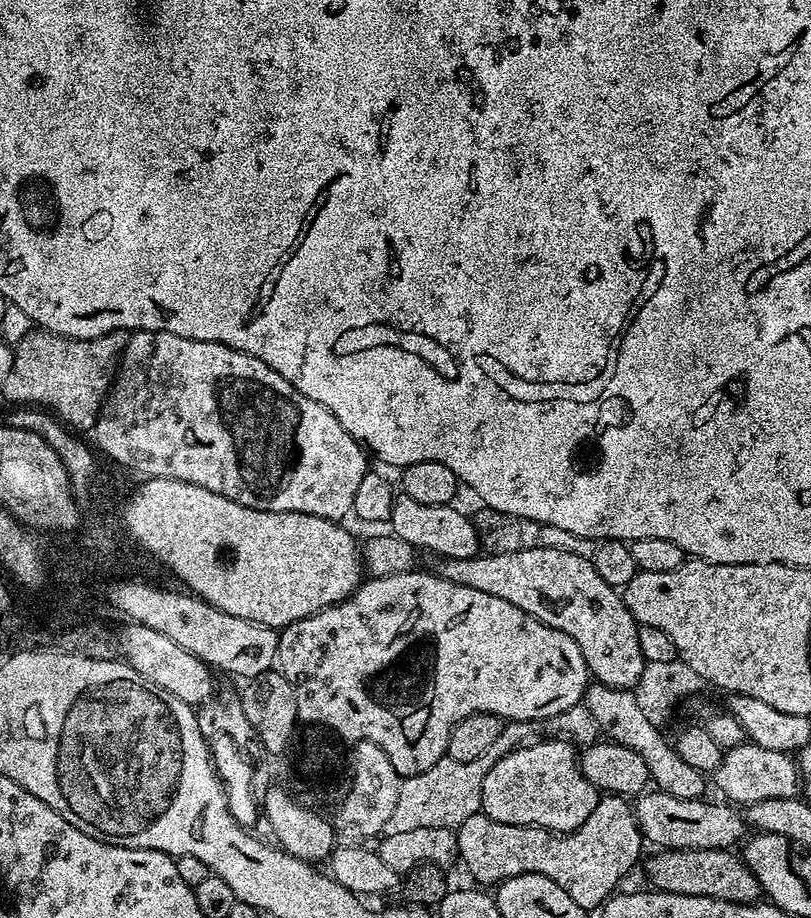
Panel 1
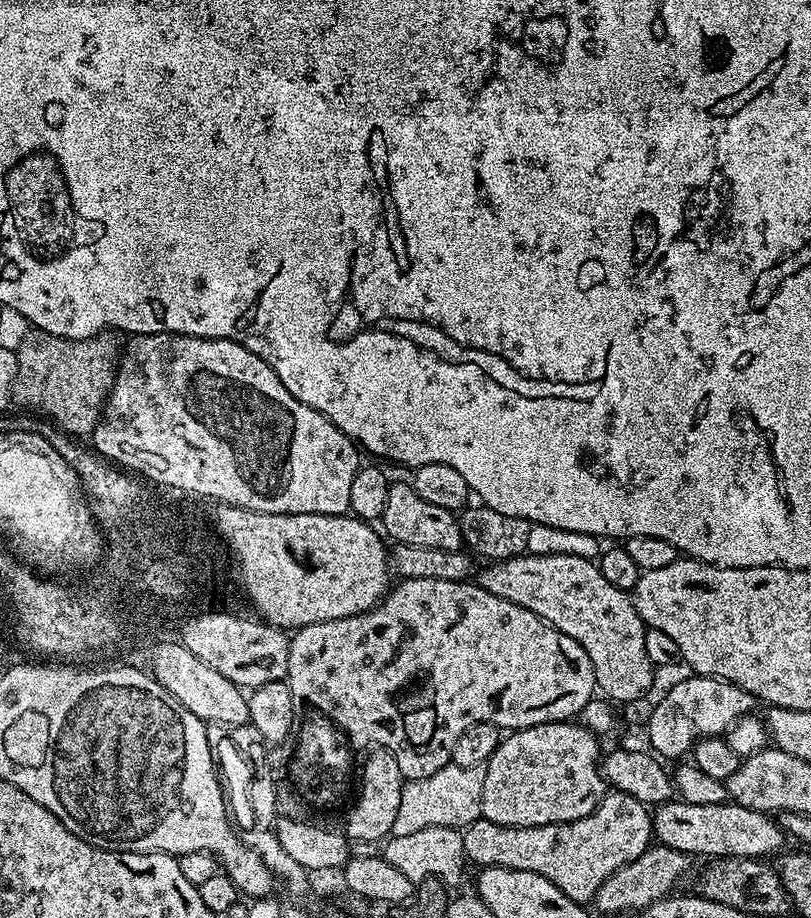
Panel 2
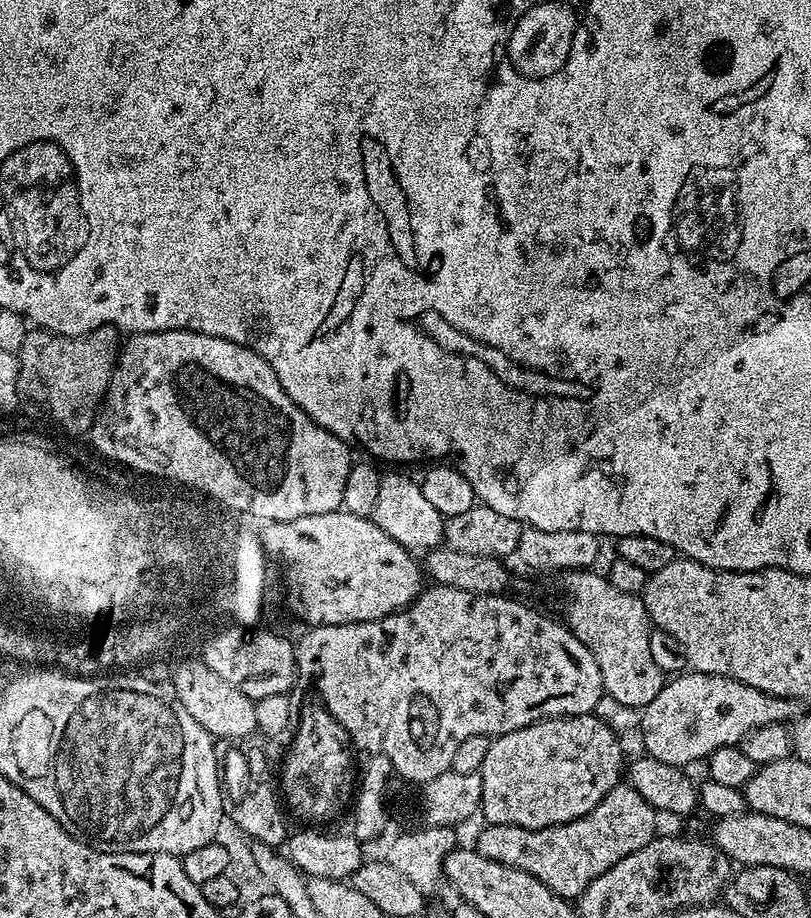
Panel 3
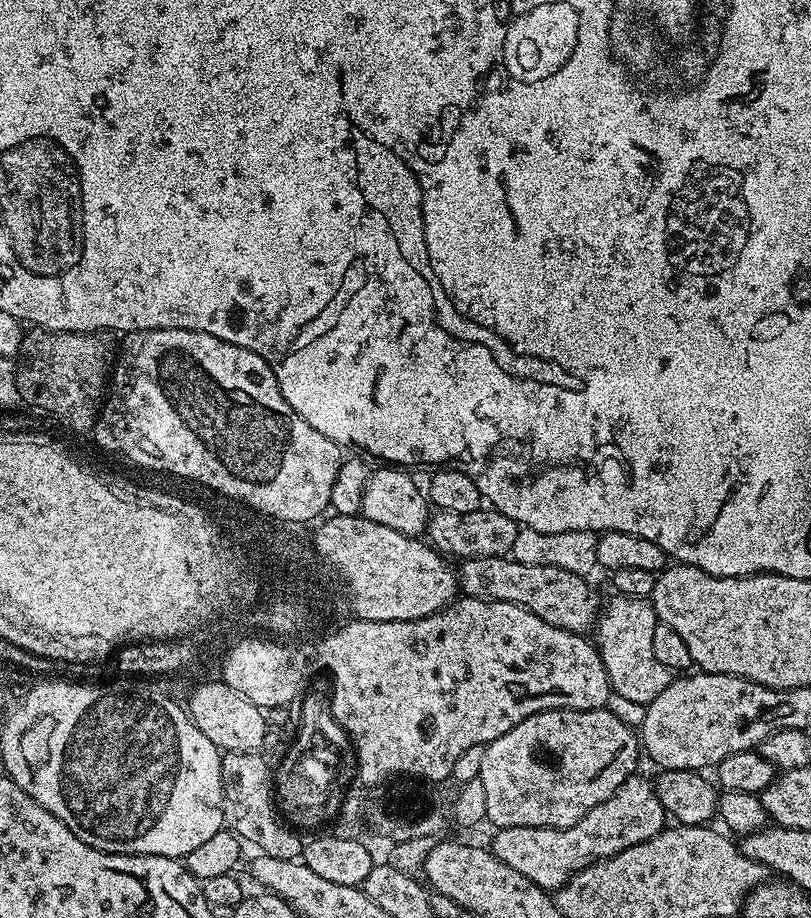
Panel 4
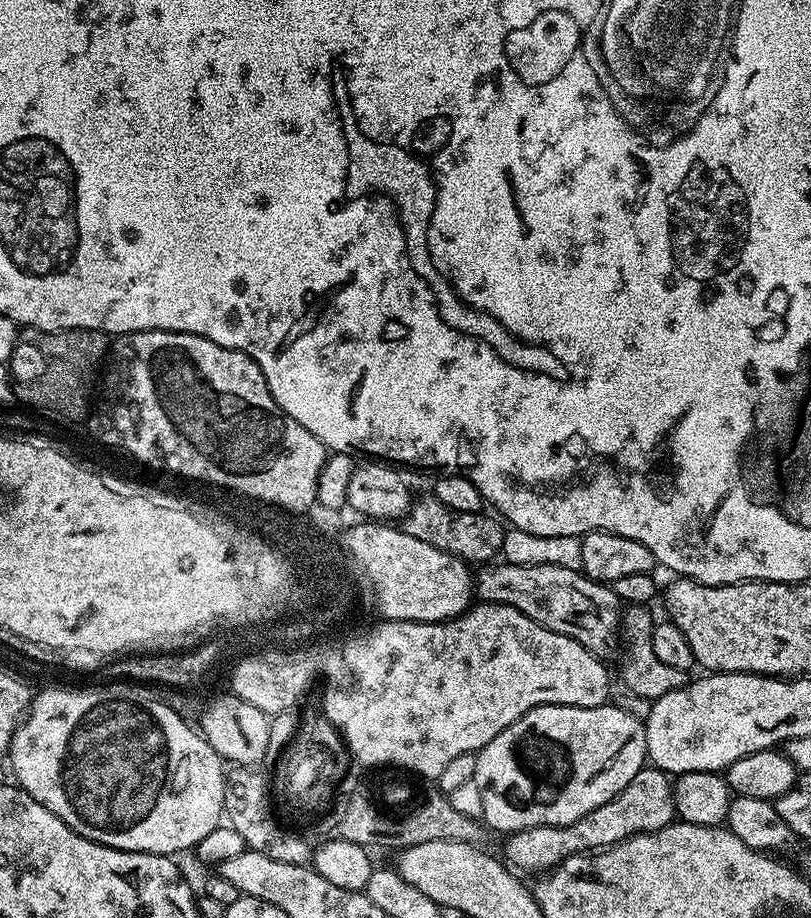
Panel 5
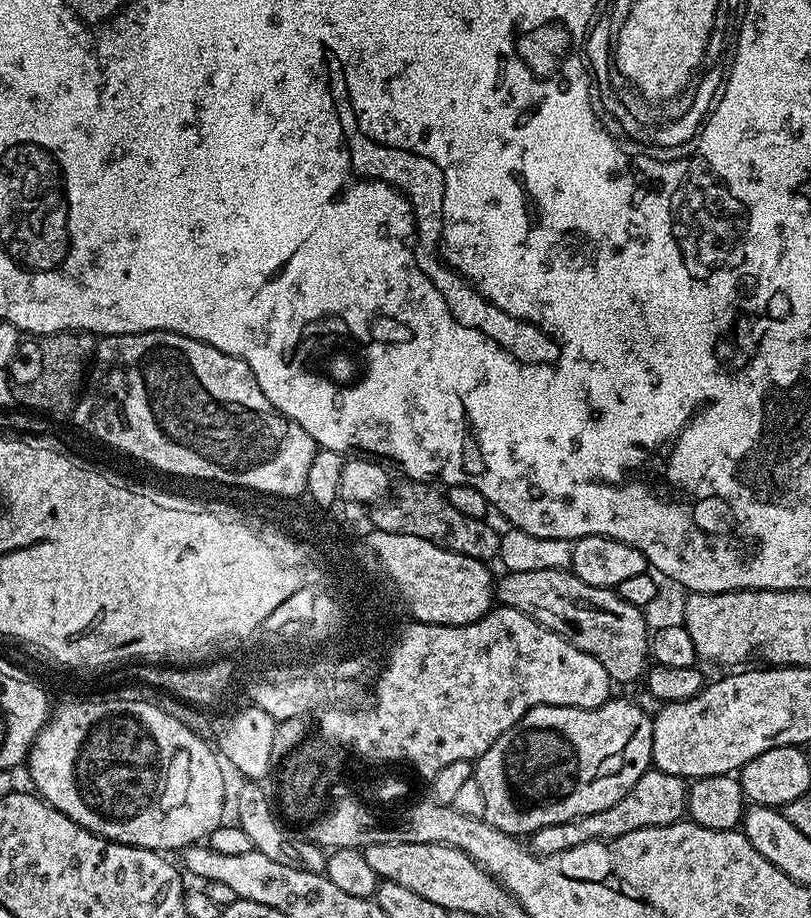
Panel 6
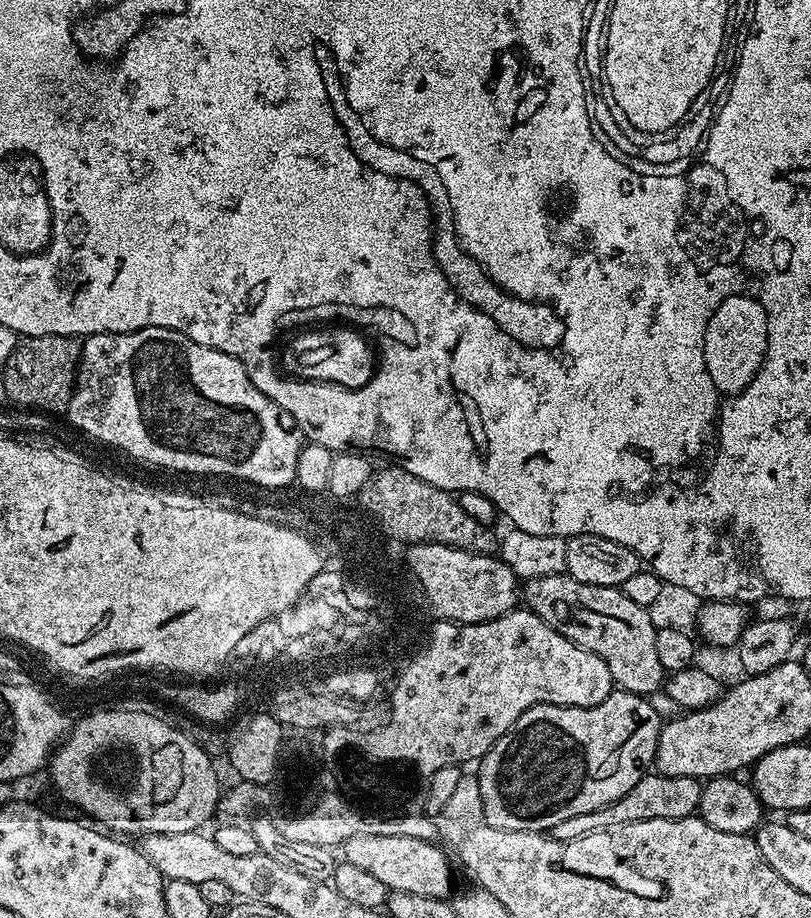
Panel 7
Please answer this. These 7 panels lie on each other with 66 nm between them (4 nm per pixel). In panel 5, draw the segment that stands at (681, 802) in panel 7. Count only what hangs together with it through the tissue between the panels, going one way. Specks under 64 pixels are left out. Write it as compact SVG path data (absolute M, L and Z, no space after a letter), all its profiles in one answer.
M640 768L638 774L634 774L630 786L626 786L626 790L610 798L606 806L590 810L590 814L578 818L578 822L570 822L566 826L538 826L511 833L505 839L508 841L504 844L503 855L507 863L521 873L547 874L571 856L592 854L627 840L629 836L641 836L644 832L662 830L677 819L672 785L669 773L660 768Z

